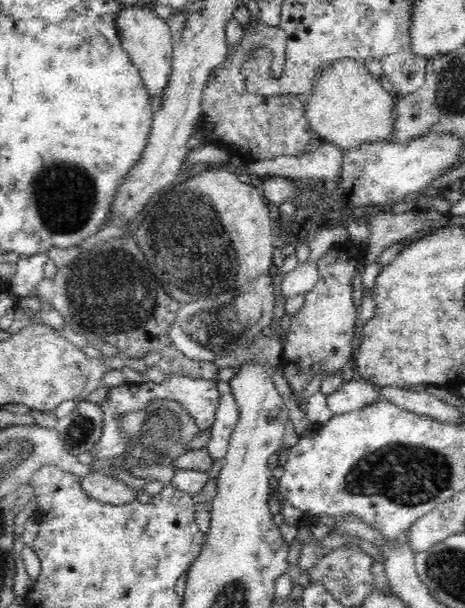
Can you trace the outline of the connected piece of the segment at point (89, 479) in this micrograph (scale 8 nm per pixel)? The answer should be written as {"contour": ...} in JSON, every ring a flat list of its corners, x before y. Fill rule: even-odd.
{"contour":[[101,470,80,477,81,488,103,504,125,504,136,500,137,491,122,481,105,475]]}

